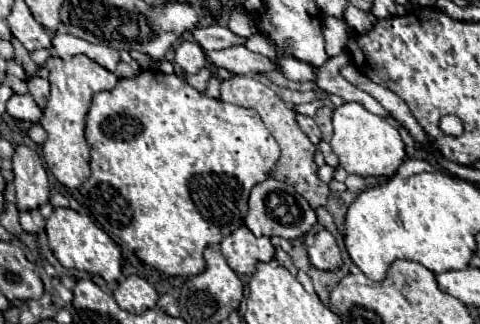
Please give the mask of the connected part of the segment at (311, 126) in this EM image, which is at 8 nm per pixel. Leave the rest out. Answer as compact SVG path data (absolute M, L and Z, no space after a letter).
M297 114L297 124L299 124L299 128L307 134L307 138L309 138L313 144L319 144L319 140L321 140L321 130L319 130L319 126L317 126L317 122L315 122L313 118L303 116L303 114Z

